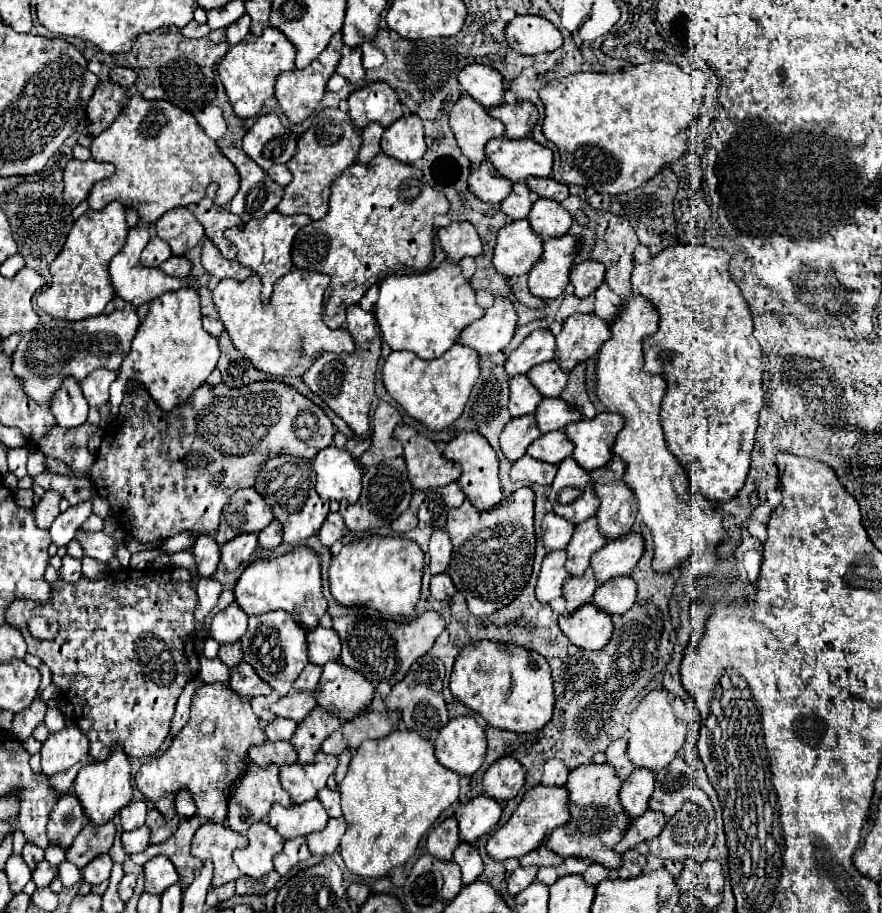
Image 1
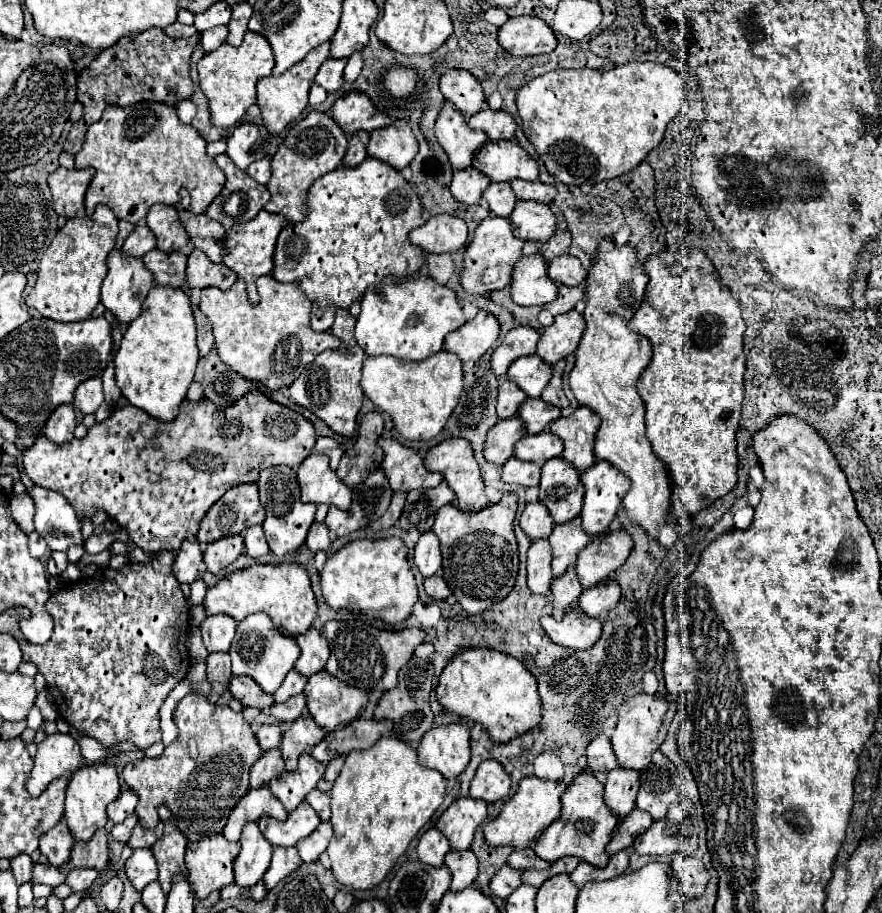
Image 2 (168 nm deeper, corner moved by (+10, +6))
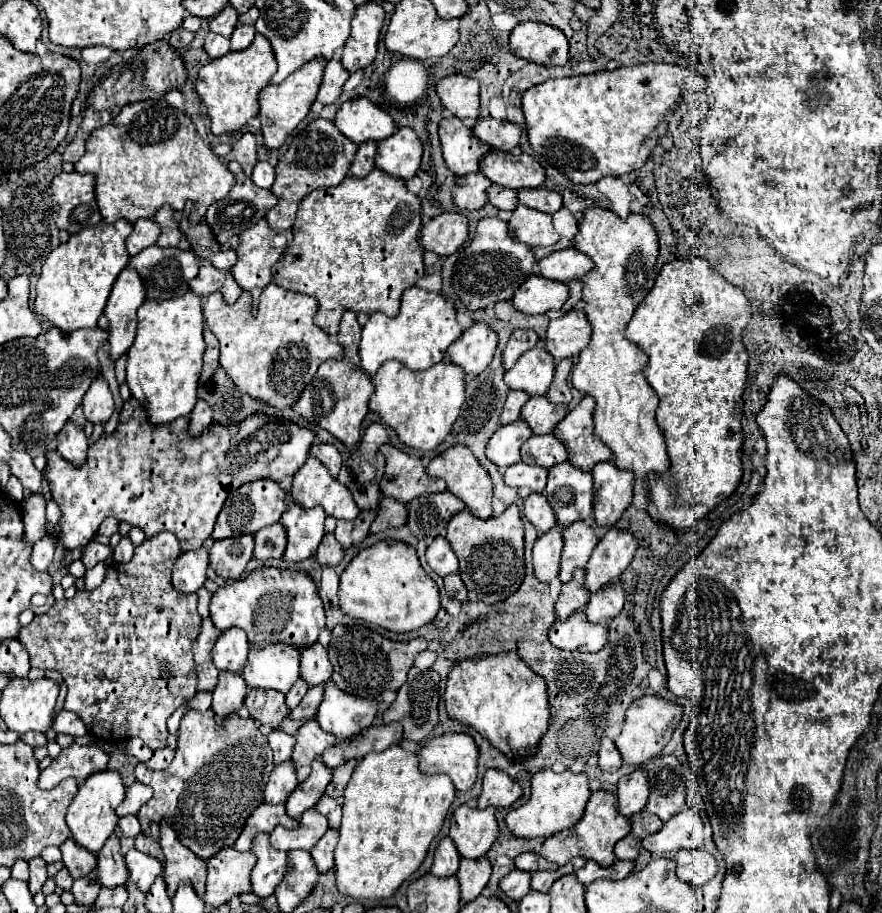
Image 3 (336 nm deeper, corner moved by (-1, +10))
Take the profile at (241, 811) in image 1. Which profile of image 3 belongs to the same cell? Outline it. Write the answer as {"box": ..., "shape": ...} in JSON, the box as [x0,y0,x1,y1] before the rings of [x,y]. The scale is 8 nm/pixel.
{"box":[236,803,298,851],"shape":[[[262,803],[260,807],[256,807],[252,811],[252,815],[248,817],[240,837],[236,839],[236,849],[238,851],[248,851],[250,849],[250,843],[252,839],[256,837],[256,833],[272,833],[272,829],[276,825],[284,825],[288,829],[296,829],[298,827],[298,821],[292,819],[288,813],[286,813],[286,805],[284,803],[278,803],[278,805],[268,805],[268,803]]]}

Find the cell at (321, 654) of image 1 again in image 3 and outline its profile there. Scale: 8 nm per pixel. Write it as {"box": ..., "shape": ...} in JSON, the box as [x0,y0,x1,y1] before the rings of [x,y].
{"box":[300,643,332,685],"shape":[[[320,643],[302,649],[300,659],[300,677],[308,681],[308,685],[318,685],[328,681],[332,675],[332,663],[328,659],[328,649]]]}

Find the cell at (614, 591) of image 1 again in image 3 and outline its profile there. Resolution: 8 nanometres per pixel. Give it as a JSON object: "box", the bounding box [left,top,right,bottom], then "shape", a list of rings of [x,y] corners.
{"box":[586,581,624,623],"shape":[[[620,581],[604,585],[600,591],[590,595],[586,605],[586,615],[592,623],[608,623],[612,621],[624,607],[624,587]]]}

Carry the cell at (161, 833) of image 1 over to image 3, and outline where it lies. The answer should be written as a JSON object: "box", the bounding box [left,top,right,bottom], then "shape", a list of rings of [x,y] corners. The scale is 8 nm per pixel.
{"box":[136,823,164,861],"shape":[[[152,823],[152,833],[150,835],[140,833],[136,837],[136,849],[164,861],[164,853],[162,853],[162,847],[160,847],[160,827],[158,827],[158,823]]]}

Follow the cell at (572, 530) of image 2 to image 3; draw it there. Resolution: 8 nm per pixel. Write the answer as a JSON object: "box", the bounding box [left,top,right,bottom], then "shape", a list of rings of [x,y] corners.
{"box":[558,521,598,583],"shape":[[[588,521],[572,523],[572,527],[564,529],[562,537],[564,537],[564,551],[562,551],[558,579],[562,583],[566,583],[568,579],[572,579],[574,569],[586,567],[596,543],[598,543],[598,537]]]}

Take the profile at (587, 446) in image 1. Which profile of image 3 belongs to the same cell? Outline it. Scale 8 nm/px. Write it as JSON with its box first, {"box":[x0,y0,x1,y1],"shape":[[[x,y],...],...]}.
{"box":[552,397,612,471],"shape":[[[584,397],[552,431],[568,449],[568,461],[592,471],[600,461],[612,461],[612,451],[594,435],[594,399]]]}

